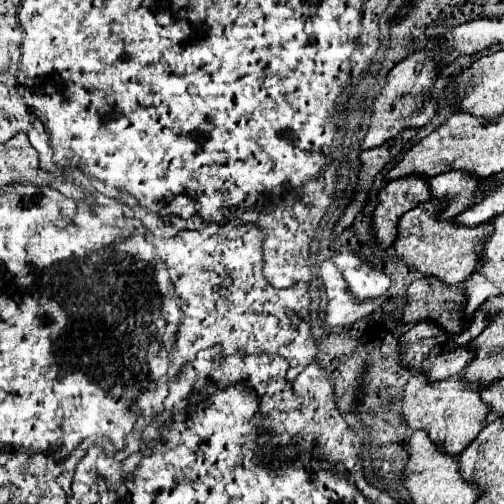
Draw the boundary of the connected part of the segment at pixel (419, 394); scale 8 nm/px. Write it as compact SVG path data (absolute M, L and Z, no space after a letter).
M419 373L411 377L403 391L403 405L401 413L407 419L411 431L415 429L429 429L433 433L433 439L439 445L445 445L449 453L461 453L465 447L469 447L471 441L477 439L481 429L487 425L487 417L491 409L481 401L481 385L467 383L463 375L449 377L443 381L429 381L427 373Z

